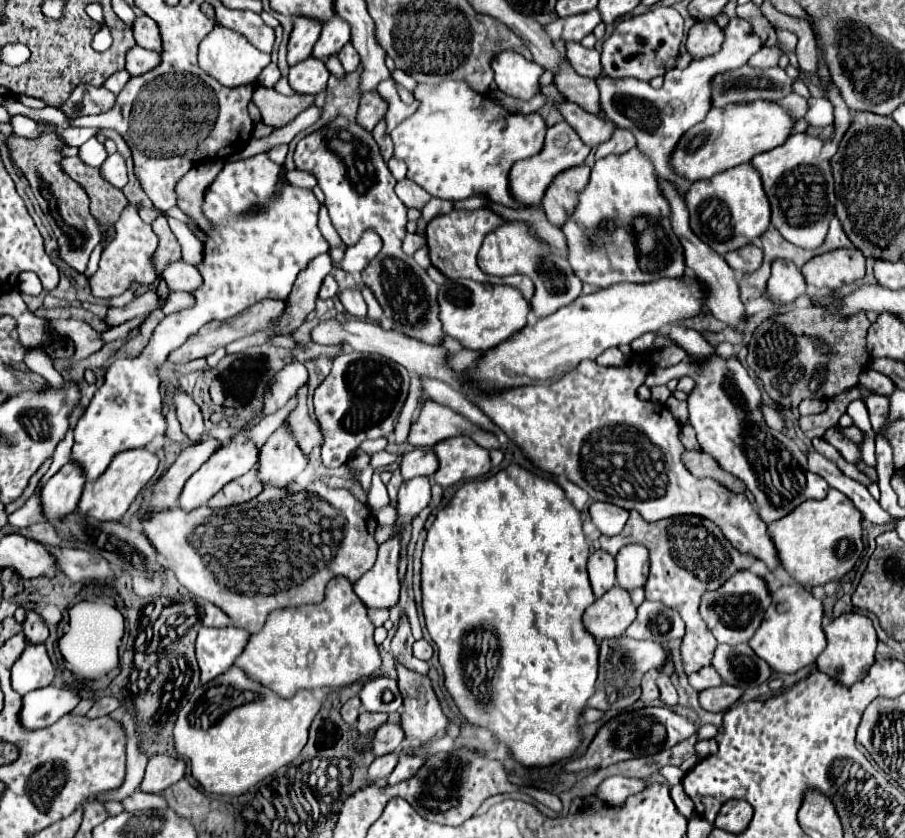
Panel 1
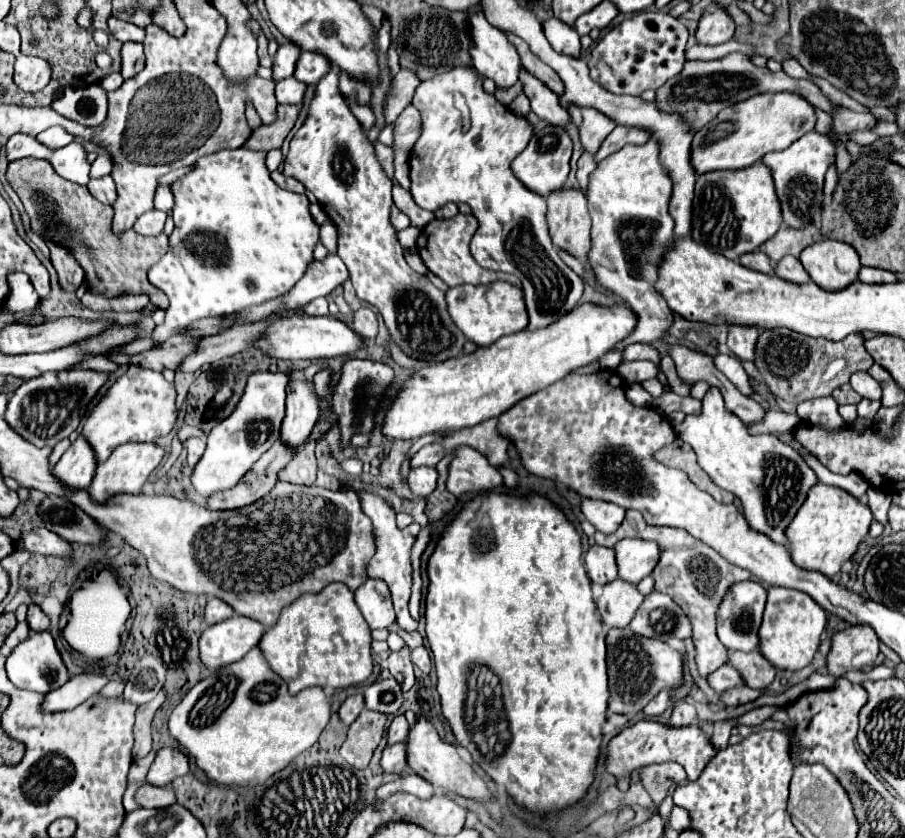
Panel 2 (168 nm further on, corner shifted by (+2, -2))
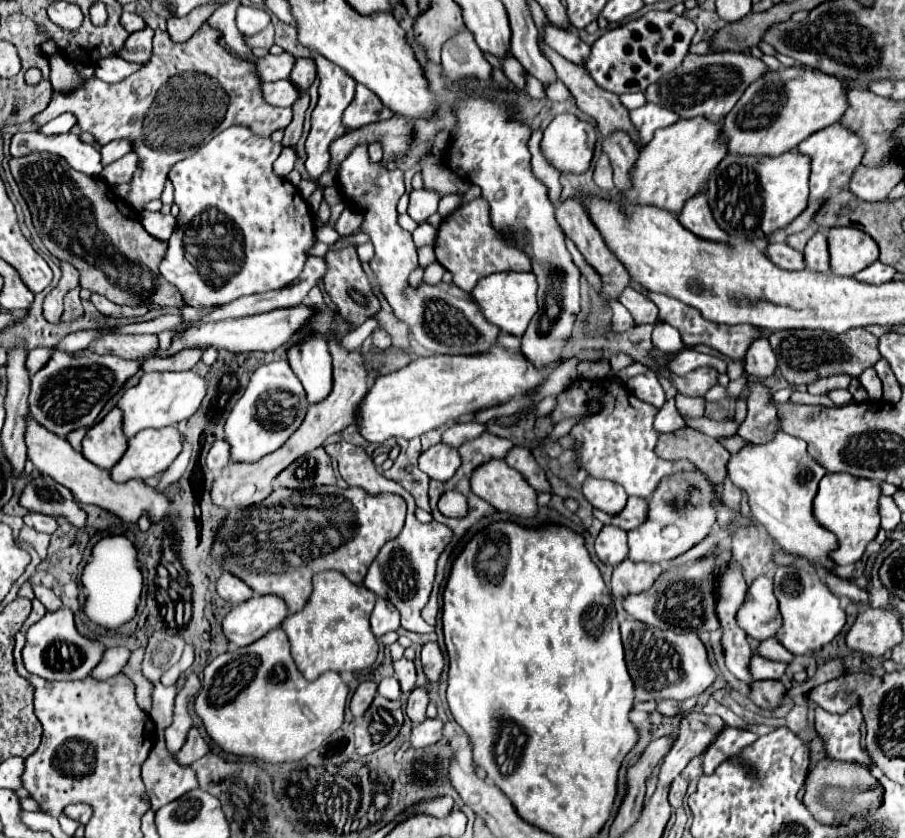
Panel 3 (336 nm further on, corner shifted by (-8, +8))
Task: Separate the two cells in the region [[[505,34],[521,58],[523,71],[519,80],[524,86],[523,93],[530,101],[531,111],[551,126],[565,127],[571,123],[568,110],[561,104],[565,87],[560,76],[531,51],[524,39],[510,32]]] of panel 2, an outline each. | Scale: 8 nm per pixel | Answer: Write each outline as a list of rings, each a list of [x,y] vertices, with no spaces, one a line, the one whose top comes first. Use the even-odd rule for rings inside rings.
[[[505,32],[505,34],[508,41],[510,41],[517,50],[518,56],[521,58],[520,62],[523,70],[540,79],[548,89],[551,89],[554,93],[562,97],[565,87],[556,71],[553,71],[552,67],[549,67],[544,61],[540,60],[540,57],[531,51],[528,43],[524,42],[524,39],[520,36],[513,35],[510,32]]]
[[[526,70],[520,73],[519,80],[524,86],[523,93],[530,101],[531,111],[536,113],[540,119],[551,126],[565,127],[571,123],[568,110],[561,104],[561,96],[548,89],[540,79],[530,75]]]

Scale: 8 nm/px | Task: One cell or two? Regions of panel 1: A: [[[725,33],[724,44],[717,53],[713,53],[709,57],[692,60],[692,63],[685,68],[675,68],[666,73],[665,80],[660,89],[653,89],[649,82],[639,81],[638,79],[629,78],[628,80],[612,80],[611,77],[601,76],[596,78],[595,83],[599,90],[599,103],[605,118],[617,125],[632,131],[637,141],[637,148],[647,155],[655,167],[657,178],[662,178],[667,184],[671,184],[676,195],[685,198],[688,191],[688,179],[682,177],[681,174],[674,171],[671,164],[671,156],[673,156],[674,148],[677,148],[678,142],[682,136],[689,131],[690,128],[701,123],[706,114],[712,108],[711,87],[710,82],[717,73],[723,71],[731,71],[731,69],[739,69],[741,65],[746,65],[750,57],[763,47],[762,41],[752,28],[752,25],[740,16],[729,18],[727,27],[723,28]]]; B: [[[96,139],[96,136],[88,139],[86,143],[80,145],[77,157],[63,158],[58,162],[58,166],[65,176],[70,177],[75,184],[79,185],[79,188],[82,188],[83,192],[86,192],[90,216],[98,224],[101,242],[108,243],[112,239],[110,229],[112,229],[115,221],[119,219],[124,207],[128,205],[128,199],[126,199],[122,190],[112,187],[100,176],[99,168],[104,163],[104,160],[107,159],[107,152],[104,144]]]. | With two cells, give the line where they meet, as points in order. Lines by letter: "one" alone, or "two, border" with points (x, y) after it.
A: one
B: two, border (77, 155), (77, 158), (84, 164), (98, 168)

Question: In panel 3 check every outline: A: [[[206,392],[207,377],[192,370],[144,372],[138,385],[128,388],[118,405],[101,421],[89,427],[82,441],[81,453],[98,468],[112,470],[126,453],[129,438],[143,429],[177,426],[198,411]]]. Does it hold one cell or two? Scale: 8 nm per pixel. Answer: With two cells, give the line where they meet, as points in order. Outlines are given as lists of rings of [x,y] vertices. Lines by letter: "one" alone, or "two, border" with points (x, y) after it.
A: two, border (117, 405), (122, 412), (122, 431), (129, 437)

